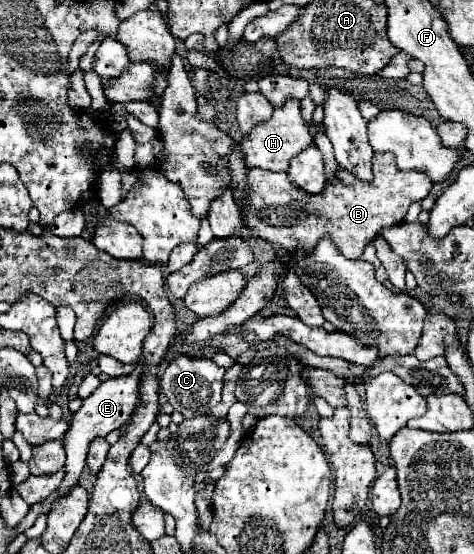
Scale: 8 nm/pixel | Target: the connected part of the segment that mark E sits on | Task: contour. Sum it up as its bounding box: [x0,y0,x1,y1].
[57,365,143,497]

